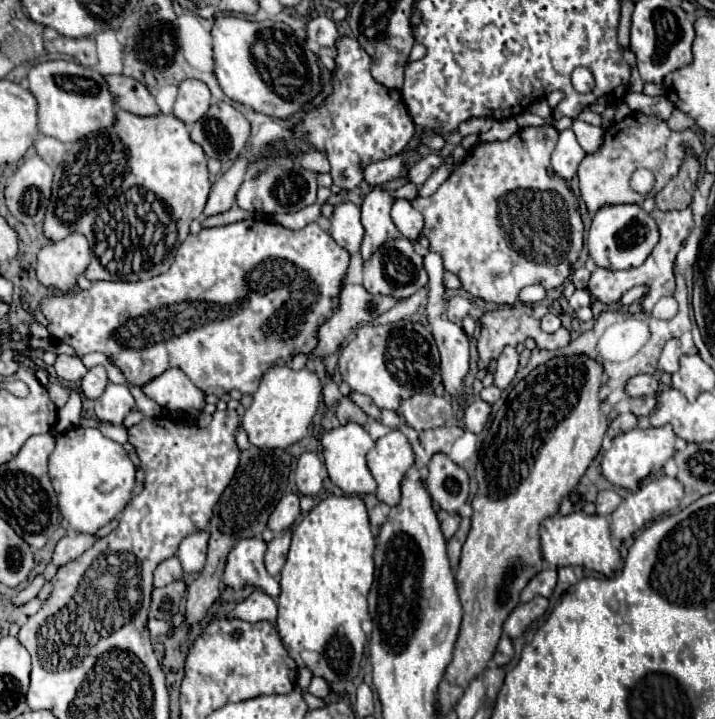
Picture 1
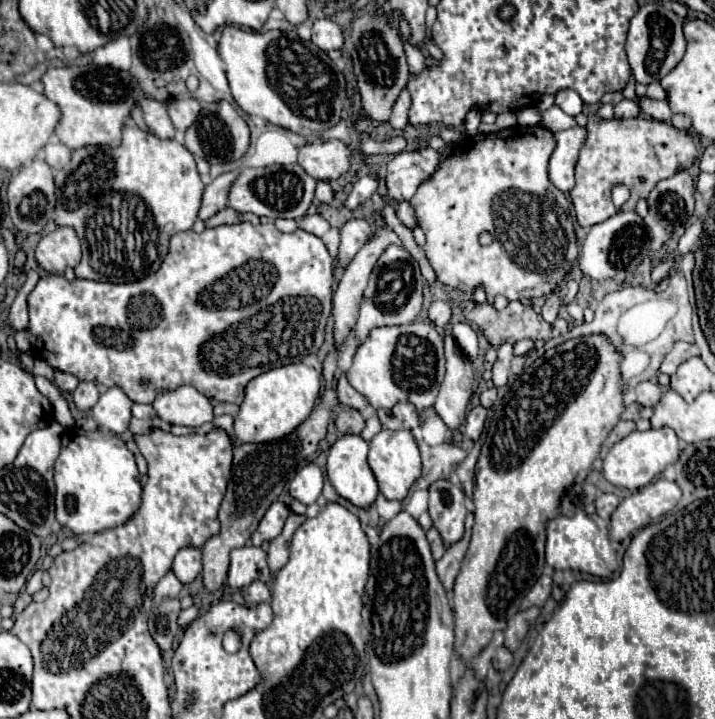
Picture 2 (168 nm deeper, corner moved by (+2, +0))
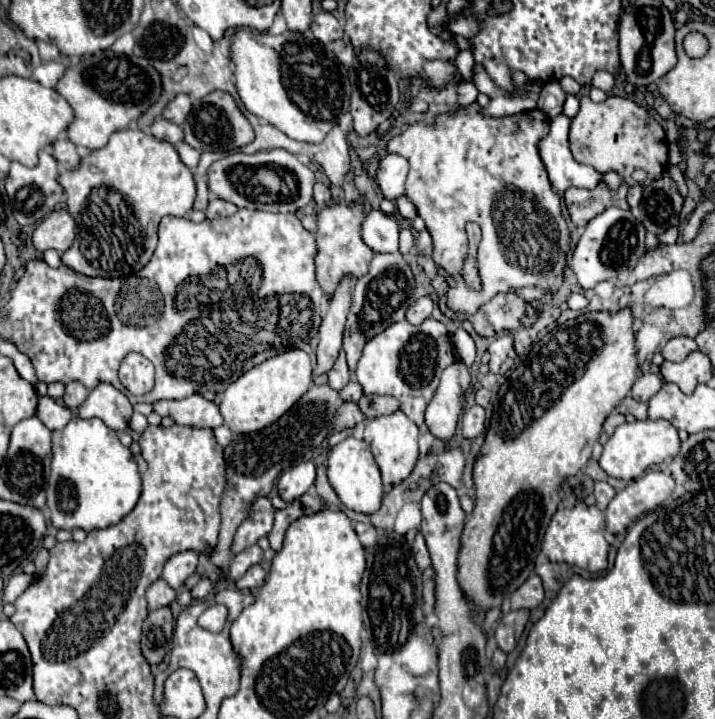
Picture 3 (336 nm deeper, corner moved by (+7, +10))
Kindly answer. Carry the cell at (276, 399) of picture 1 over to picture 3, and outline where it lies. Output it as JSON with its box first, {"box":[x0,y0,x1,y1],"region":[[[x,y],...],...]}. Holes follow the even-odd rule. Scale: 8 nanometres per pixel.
{"box":[221,349,311,433],"region":[[[301,349],[285,351],[277,357],[271,357],[269,361],[263,361],[261,365],[249,369],[243,373],[237,381],[233,381],[221,397],[221,415],[225,419],[225,425],[233,433],[251,433],[257,429],[265,429],[273,421],[277,421],[285,411],[289,411],[299,397],[309,389],[311,385],[311,359]]]}

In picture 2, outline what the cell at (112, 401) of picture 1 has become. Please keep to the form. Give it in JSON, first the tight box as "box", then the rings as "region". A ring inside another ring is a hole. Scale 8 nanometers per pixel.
{"box":[84,387,132,433],"region":[[[110,387],[100,395],[98,403],[90,411],[90,417],[84,419],[84,429],[106,429],[112,433],[124,433],[132,417],[130,407],[132,401],[128,399],[128,395],[120,387]]]}

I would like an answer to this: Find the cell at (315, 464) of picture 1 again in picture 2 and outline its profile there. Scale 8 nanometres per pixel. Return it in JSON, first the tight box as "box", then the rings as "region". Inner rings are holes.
{"box":[290,463,324,505],"region":[[[310,463],[304,469],[300,469],[296,477],[290,481],[290,495],[306,505],[312,505],[322,493],[322,485],[324,485],[324,475],[320,467]]]}

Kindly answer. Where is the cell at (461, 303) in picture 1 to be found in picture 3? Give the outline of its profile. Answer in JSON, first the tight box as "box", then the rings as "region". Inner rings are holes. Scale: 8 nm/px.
{"box":[405,297,435,325],"region":[[[421,297],[417,299],[411,307],[409,307],[409,313],[405,315],[405,319],[411,323],[411,325],[421,325],[421,321],[425,321],[431,311],[433,311],[435,303],[429,299],[429,297]]]}

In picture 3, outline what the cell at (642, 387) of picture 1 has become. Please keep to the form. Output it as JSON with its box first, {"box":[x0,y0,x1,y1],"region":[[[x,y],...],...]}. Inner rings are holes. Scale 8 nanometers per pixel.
{"box":[631,373,663,403],"region":[[[643,373],[637,377],[637,381],[633,383],[633,389],[631,389],[631,397],[637,399],[637,401],[643,401],[647,403],[659,389],[661,389],[663,381],[655,375],[655,373]]]}

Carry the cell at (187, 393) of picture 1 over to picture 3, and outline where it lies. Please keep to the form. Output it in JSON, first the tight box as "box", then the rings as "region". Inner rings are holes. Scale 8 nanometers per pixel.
{"box":[153,393,223,429],"region":[[[197,393],[181,401],[157,401],[153,409],[161,417],[171,417],[177,425],[189,425],[199,429],[217,429],[223,425],[219,407]]]}

